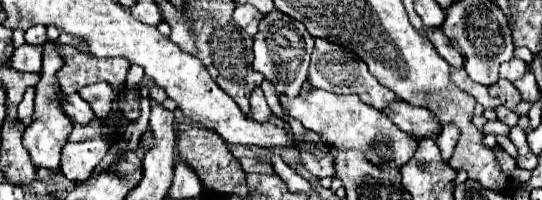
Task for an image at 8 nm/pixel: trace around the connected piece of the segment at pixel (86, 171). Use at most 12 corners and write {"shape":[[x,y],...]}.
{"shape":[[112,136],[66,142],[62,174],[72,182],[90,178],[106,156]]}

